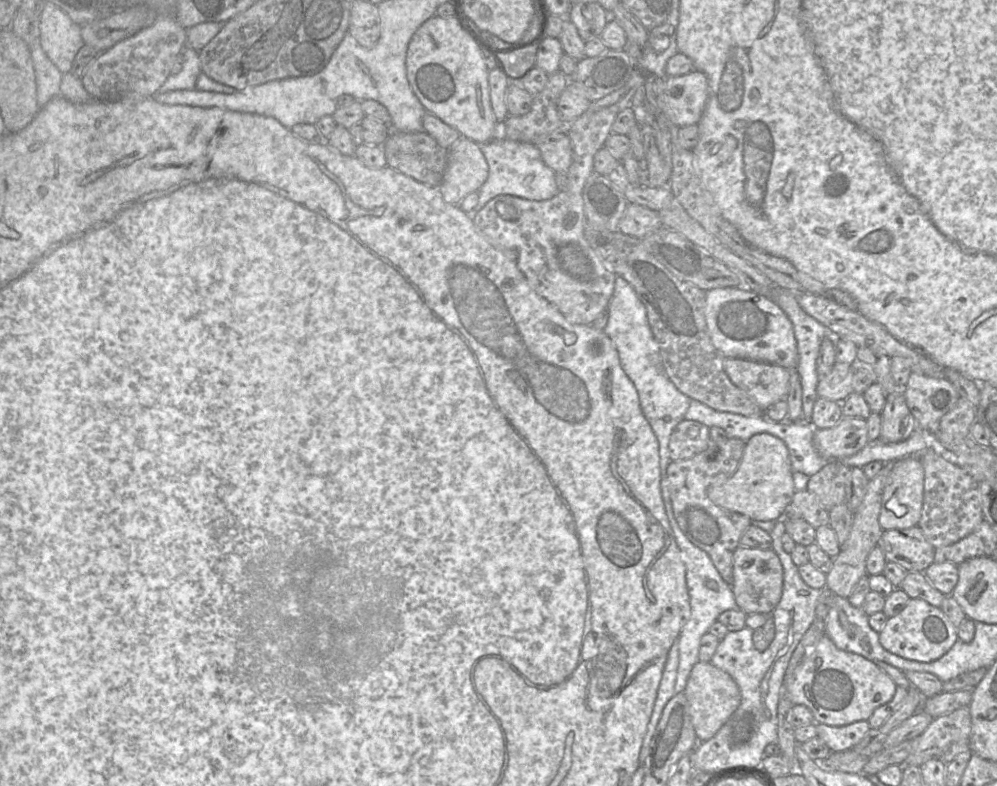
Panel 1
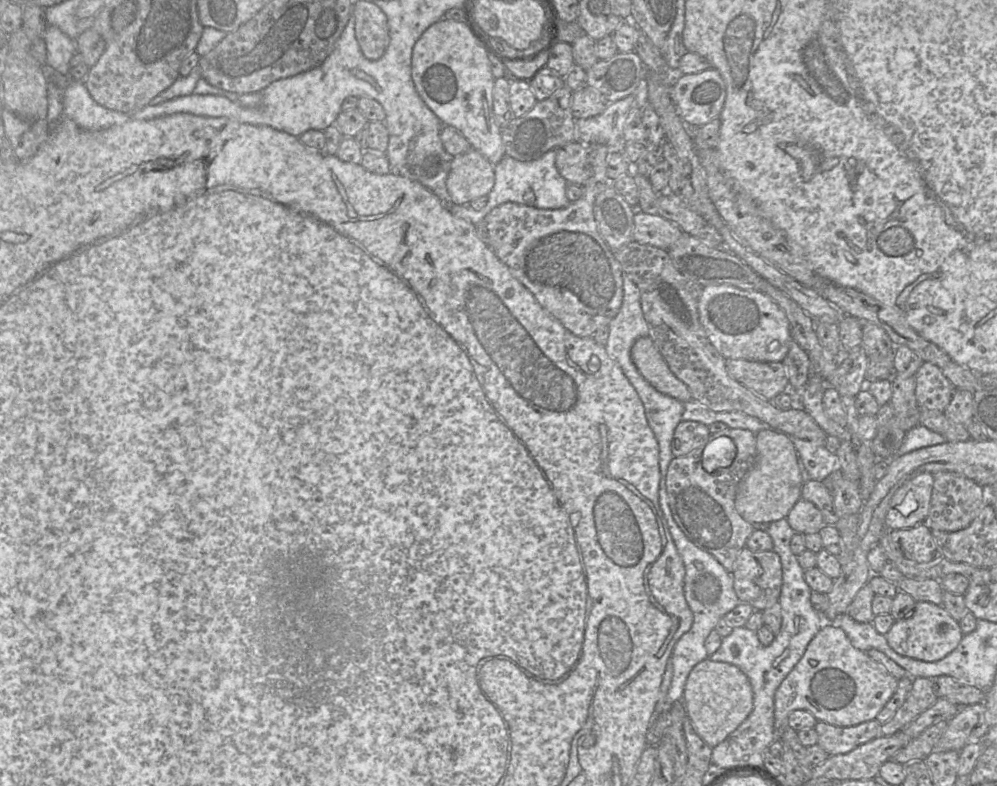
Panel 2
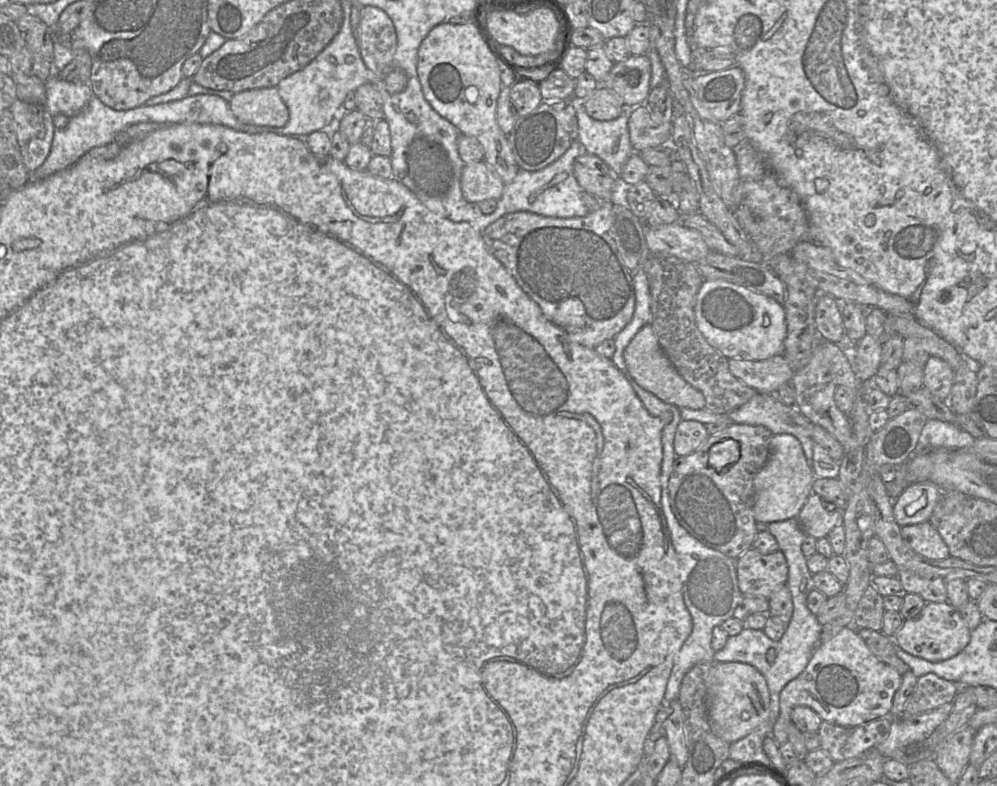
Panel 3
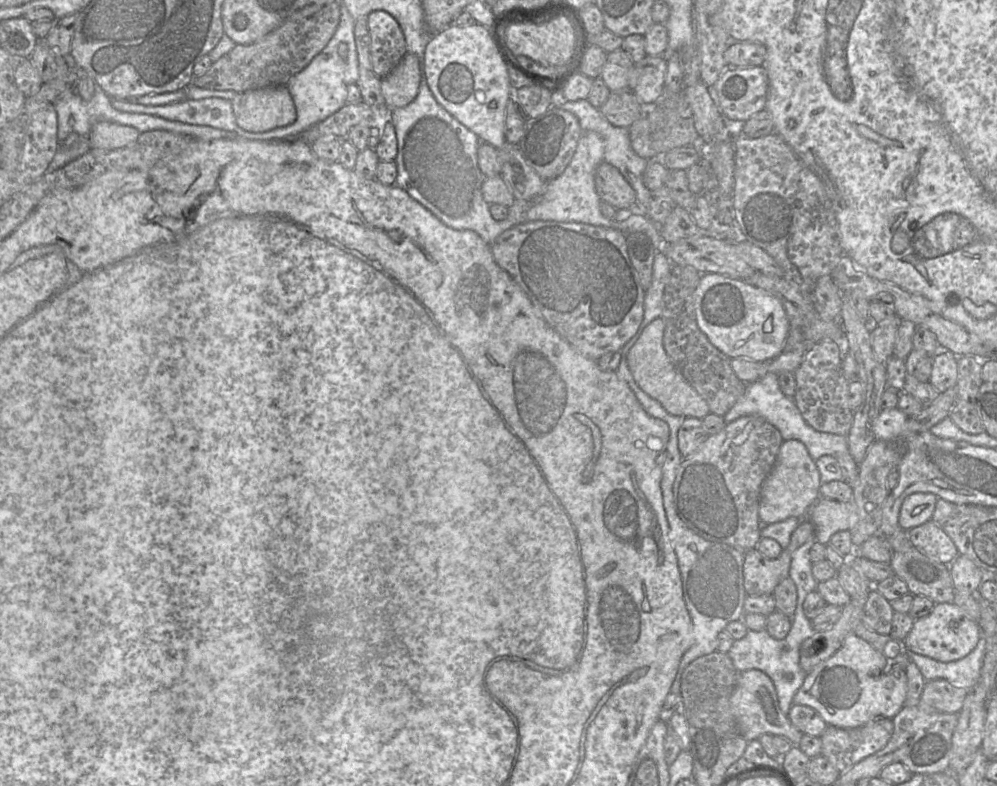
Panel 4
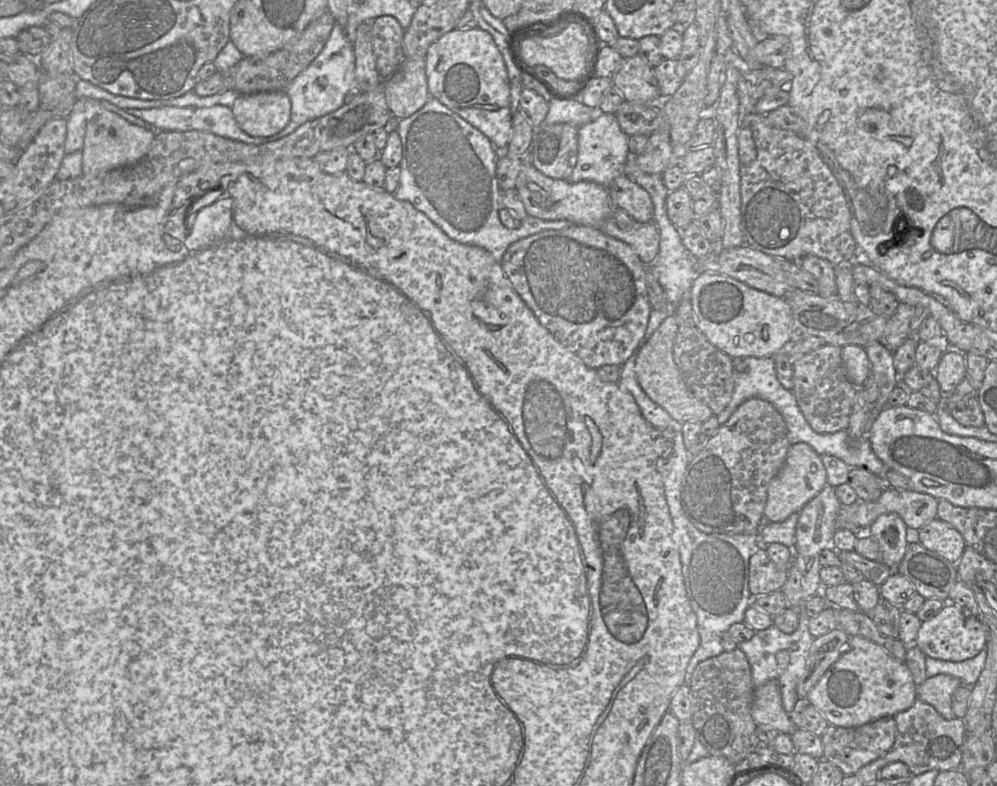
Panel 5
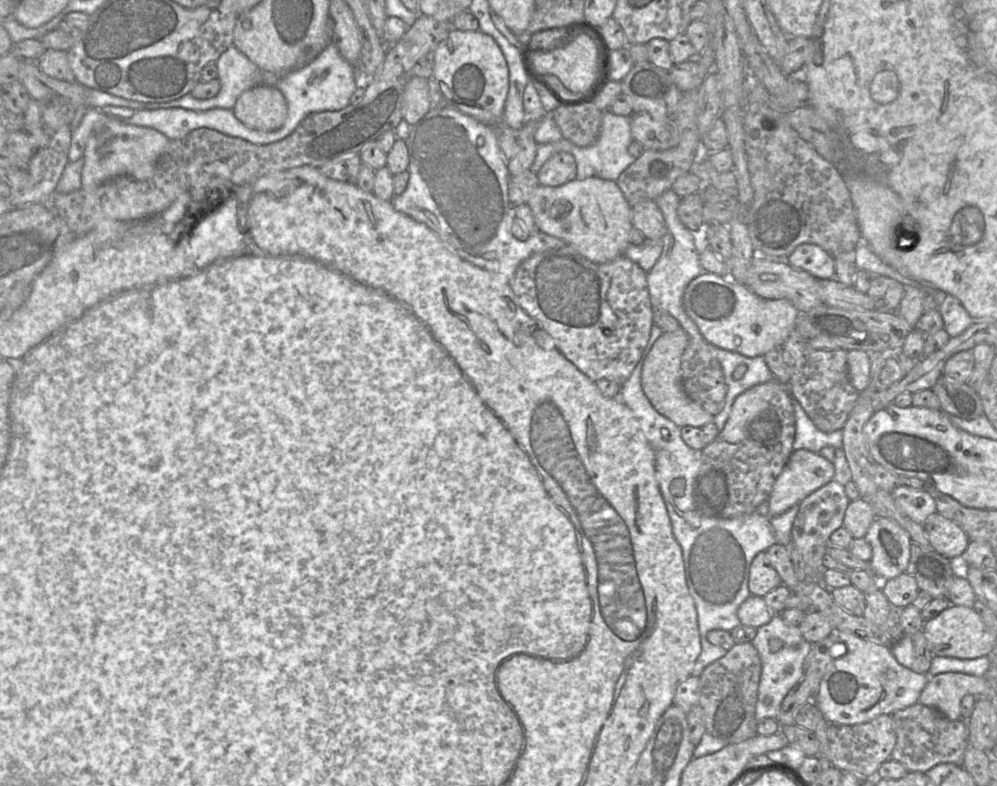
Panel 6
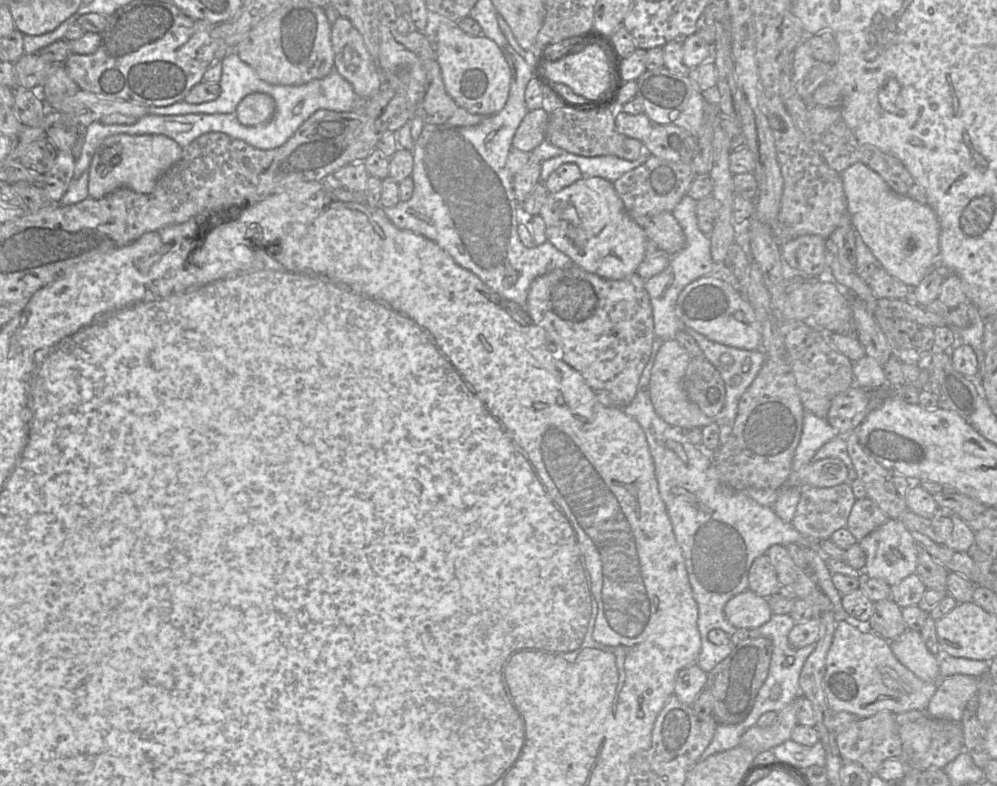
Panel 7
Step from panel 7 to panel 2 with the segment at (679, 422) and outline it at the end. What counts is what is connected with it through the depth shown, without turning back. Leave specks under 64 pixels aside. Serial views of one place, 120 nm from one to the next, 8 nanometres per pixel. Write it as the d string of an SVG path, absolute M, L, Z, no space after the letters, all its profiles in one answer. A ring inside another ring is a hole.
M649 336L638 338L633 344L630 354L640 374L657 391L681 402L692 399L688 387L671 371Z

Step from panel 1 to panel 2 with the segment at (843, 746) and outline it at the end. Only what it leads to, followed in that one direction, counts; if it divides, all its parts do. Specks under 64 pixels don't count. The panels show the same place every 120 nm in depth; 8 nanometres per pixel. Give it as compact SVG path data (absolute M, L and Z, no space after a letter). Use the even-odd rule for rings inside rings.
M876 720L860 723L856 726L834 726L818 721L815 730L818 734L818 745L829 755L845 754L861 744L881 736L882 724Z

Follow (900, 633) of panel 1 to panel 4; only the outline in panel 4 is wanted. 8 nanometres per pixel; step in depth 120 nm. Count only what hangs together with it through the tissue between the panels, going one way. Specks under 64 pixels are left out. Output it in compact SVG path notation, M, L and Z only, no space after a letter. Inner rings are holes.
M940 603L935 604L930 614L914 621L904 643L910 652L940 662L950 662L967 656L977 646L980 638L981 629L978 622L953 603Z

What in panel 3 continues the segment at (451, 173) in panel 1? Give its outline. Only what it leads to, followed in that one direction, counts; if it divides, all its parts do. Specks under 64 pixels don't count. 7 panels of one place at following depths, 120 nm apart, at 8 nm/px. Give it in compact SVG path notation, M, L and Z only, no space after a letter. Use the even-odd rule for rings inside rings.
M485 163L466 164L461 180L461 191L469 202L478 203L487 199L499 200L505 184Z

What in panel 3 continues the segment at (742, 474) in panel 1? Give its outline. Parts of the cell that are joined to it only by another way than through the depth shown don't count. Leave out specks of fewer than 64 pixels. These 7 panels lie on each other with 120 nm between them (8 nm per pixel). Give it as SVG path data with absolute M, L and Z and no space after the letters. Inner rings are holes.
M773 434L770 441L769 458L753 480L753 515L755 520L768 524L774 521L797 518L812 493L815 478L799 440L791 434Z

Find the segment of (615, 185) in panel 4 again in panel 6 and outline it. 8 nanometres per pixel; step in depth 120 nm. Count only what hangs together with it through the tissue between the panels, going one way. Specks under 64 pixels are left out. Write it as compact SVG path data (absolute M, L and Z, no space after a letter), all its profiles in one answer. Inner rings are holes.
M647 200L631 206L633 227L649 240L661 240L667 232L663 214L655 201Z

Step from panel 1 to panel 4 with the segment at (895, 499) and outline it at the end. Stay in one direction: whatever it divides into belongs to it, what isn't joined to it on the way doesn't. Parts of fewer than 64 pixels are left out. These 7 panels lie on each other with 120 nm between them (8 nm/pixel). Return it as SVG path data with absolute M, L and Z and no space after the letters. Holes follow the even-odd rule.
M913 493L906 497L899 513L899 526L910 530L932 520L937 500L932 493Z

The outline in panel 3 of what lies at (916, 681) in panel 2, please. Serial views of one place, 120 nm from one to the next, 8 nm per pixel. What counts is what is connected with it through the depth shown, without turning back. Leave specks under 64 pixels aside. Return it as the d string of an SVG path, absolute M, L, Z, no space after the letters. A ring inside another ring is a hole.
M928 673L920 676L915 690L899 717L915 716L951 703L958 691L958 685L936 674Z

